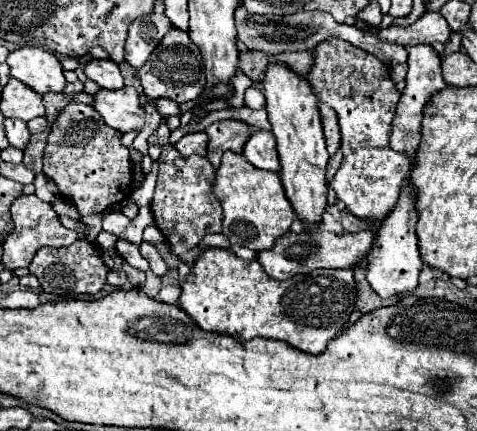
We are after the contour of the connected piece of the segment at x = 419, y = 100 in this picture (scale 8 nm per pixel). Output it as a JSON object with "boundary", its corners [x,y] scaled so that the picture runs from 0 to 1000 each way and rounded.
{"boundary":[[[883,102],[883,107],[853,107],[849,111],[857,121],[857,167],[849,181],[849,209],[841,213],[841,232],[832,246],[832,269],[824,283],[824,302],[820,302],[820,343],[824,348],[841,348],[853,353],[862,367],[870,367],[870,353],[878,343],[883,329],[883,274],[887,274],[887,246],[895,241],[899,223],[929,209],[937,195],[929,190],[925,176],[925,135],[920,121],[912,121],[912,111],[904,102]]]}

